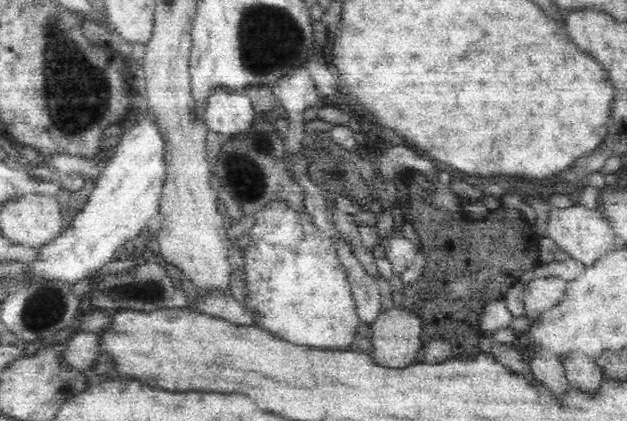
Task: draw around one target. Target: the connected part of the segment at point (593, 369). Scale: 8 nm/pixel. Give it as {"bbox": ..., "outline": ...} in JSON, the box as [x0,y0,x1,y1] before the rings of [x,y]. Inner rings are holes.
{"bbox":[564,356,605,398],"outline":[[[570,356],[564,363],[566,376],[573,391],[593,398],[598,395],[601,383],[604,383],[605,379],[602,377],[600,368],[594,363],[593,360],[589,360],[586,357]]]}

